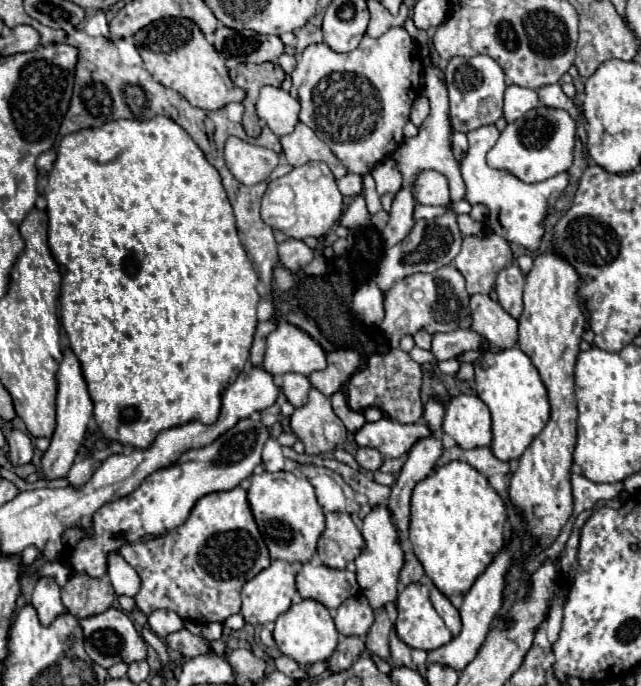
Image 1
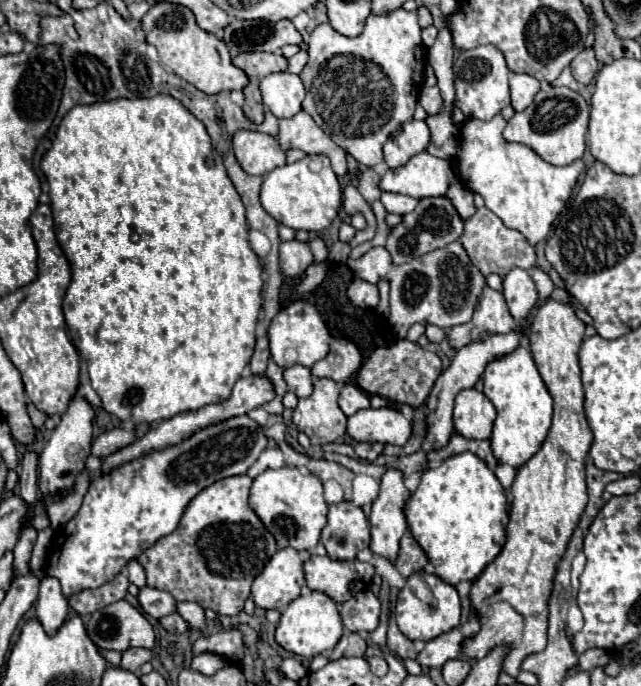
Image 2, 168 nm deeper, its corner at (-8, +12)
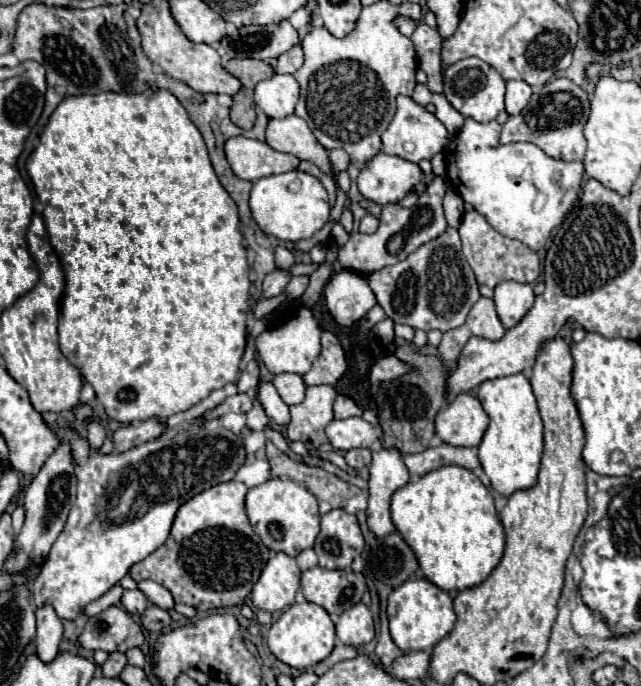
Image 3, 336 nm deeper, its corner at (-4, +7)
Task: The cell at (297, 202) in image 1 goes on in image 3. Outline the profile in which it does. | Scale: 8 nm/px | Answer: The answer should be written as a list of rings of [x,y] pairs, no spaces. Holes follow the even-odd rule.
[[[286,171],[280,175],[262,177],[250,191],[250,211],[258,227],[282,241],[300,241],[312,237],[330,217],[328,193],[318,177],[304,171]]]

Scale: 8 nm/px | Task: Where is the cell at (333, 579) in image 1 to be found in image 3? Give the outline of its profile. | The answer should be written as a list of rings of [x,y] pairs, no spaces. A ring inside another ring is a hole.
[[[312,567],[302,573],[304,597],[316,605],[322,605],[330,615],[340,615],[342,611],[360,603],[364,591],[364,575],[350,569],[330,571],[322,567]]]

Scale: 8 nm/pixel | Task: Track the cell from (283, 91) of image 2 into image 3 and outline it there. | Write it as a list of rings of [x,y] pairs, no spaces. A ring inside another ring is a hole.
[[[274,73],[256,85],[254,101],[270,119],[284,119],[294,113],[298,91],[298,81],[292,75]]]

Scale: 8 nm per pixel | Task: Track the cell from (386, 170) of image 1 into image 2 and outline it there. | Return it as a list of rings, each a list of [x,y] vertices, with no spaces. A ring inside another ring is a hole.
[[[410,120],[400,124],[400,128],[384,144],[384,160],[390,168],[406,164],[410,156],[426,150],[430,142],[430,128],[424,120]]]

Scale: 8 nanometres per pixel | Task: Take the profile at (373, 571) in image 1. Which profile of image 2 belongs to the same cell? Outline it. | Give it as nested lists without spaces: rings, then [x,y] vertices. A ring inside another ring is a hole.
[[[388,468],[380,480],[380,494],[372,502],[370,526],[372,526],[372,552],[386,560],[394,560],[398,554],[398,540],[406,532],[404,504],[410,492],[404,486],[404,474],[398,468]]]

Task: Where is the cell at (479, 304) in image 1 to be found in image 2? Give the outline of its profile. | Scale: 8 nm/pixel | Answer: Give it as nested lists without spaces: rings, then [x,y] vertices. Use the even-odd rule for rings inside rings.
[[[484,288],[480,302],[474,310],[474,318],[468,324],[454,326],[448,330],[448,342],[454,350],[460,350],[470,340],[476,340],[484,332],[490,334],[508,334],[516,328],[516,322],[504,302],[502,292],[496,292],[492,288]]]

